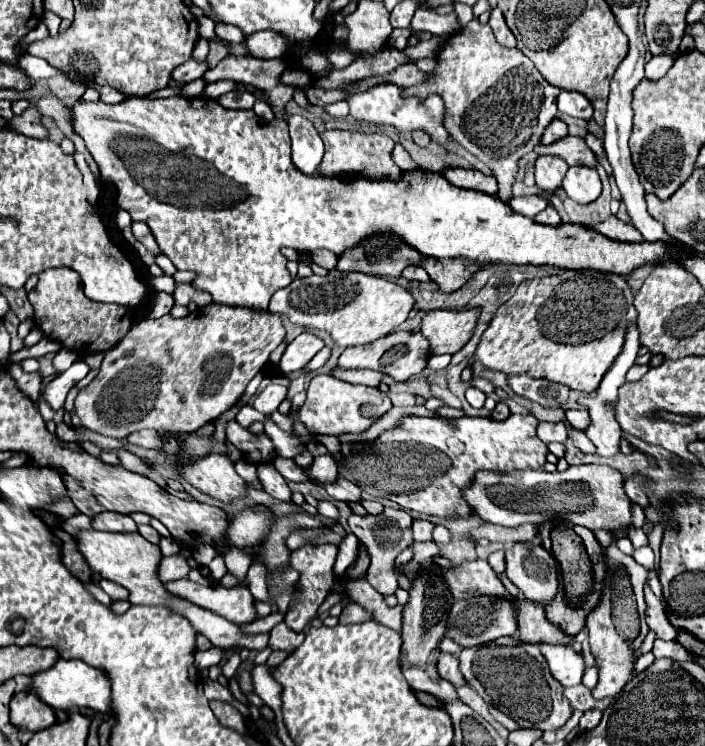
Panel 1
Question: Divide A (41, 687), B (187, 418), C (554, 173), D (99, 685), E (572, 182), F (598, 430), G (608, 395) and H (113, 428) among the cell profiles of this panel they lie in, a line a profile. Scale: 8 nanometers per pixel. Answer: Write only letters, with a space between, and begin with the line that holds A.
A D
B H
C
E
F G

